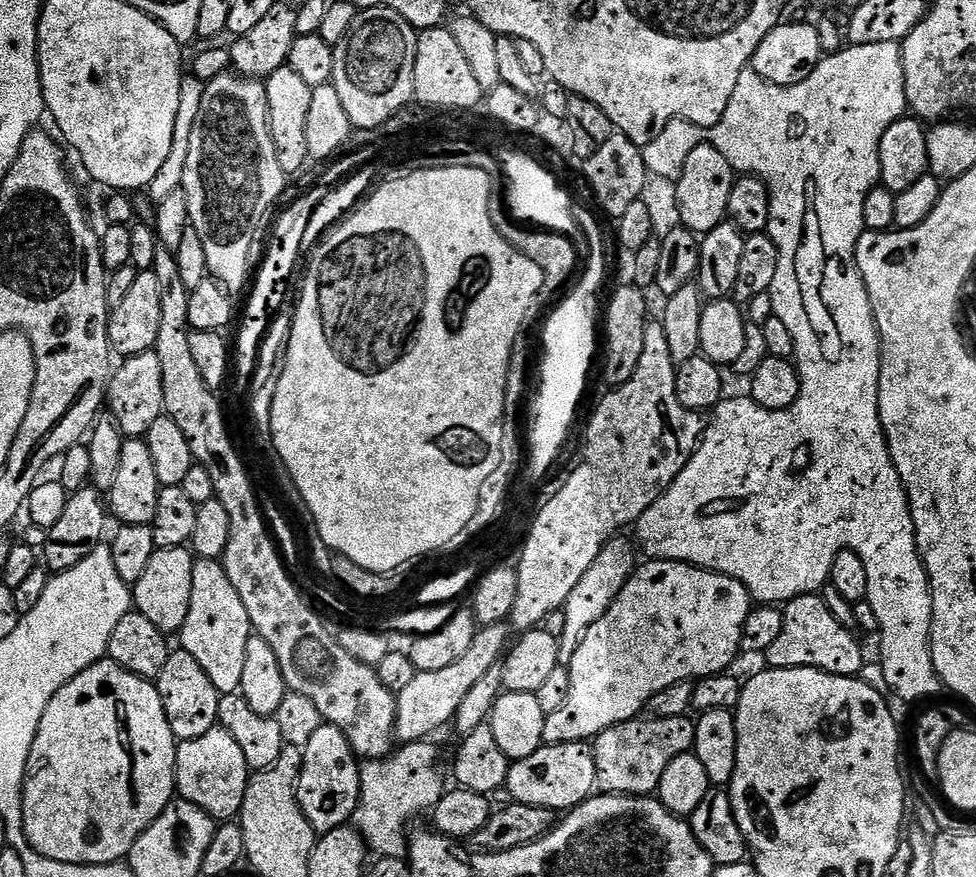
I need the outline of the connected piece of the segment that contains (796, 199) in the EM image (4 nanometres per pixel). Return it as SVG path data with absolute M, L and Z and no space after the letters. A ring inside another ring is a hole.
M874 42L870 46L853 44L845 46L839 52L825 55L820 65L802 82L787 88L766 82L751 66L742 69L738 74L738 83L734 86L734 94L730 94L730 102L722 114L722 118L713 128L703 128L688 120L671 120L654 138L654 142L643 145L644 161L649 173L660 180L675 182L682 174L682 166L686 166L686 158L690 158L690 150L705 141L715 146L718 154L730 162L732 171L737 174L756 176L768 187L770 194L770 222L767 234L778 246L778 270L774 273L772 283L772 315L782 318L782 322L790 329L794 338L796 355L794 363L800 376L800 393L798 398L786 410L766 410L758 406L747 395L725 398L716 405L710 416L710 423L705 427L704 435L693 452L688 465L681 470L678 478L650 505L634 525L635 539L638 548L645 557L653 560L677 560L683 564L693 564L695 568L705 568L708 572L717 572L723 576L734 578L746 586L749 596L760 606L780 606L799 596L810 596L819 593L829 583L832 574L832 563L840 552L853 552L862 558L862 566L866 566L866 582L868 583L868 601L874 606L874 614L878 614L880 627L880 672L888 683L887 691L900 700L924 700L927 696L936 696L942 692L940 675L932 661L932 587L928 585L928 572L920 557L916 545L916 531L908 505L908 495L904 489L902 478L890 458L888 443L880 421L880 403L878 402L878 386L880 385L880 332L876 328L876 319L870 306L870 294L862 282L862 274L856 265L856 247L858 238L866 231L862 218L862 206L866 202L866 194L880 184L880 139L895 120L901 119L908 108L908 99L904 93L904 67L902 66L901 45L894 42Z

